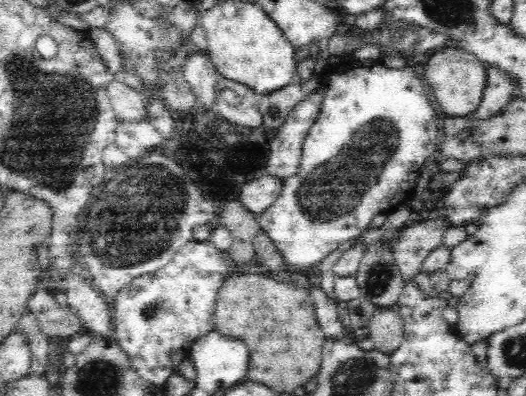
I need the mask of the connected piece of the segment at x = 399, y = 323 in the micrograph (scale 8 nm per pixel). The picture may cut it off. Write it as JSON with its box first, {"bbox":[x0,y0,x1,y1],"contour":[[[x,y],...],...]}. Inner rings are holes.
{"bbox":[368,307,404,354],"contour":[[[377,307],[368,325],[370,339],[374,343],[375,350],[384,354],[392,354],[402,344],[404,324],[402,316],[395,308]]]}

